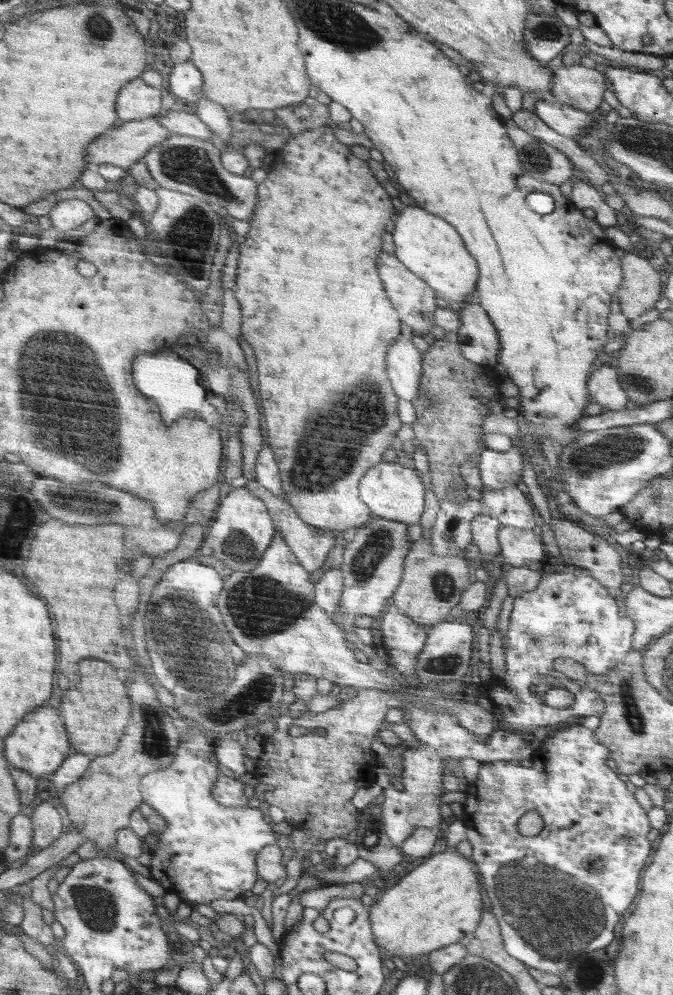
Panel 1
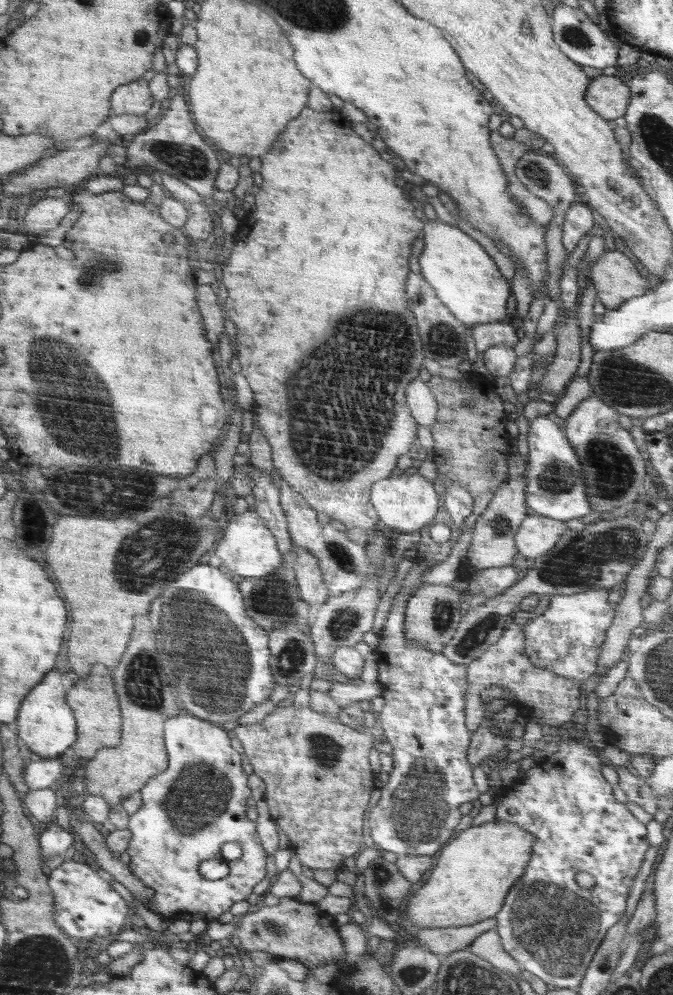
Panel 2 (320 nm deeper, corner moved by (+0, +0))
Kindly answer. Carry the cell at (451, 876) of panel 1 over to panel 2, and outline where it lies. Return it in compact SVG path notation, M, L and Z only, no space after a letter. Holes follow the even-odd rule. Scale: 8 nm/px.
M495 819L461 831L442 852L430 877L409 899L409 921L414 928L474 925L503 908L507 894L524 874L534 853L535 838L514 823Z

